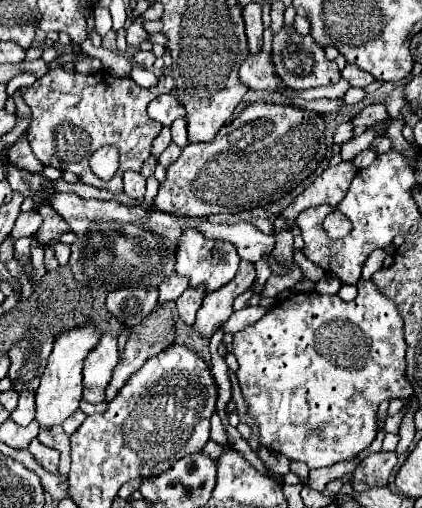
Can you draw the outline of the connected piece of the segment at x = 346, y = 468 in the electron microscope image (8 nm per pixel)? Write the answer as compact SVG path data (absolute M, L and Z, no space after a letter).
M353 457L353 459L349 459L349 461L343 461L343 463L325 467L325 469L311 469L309 475L307 475L307 479L305 479L305 485L313 487L313 489L317 489L317 491L323 491L327 481L337 479L337 477L343 477L343 475L349 475L355 467L357 467L357 459Z

